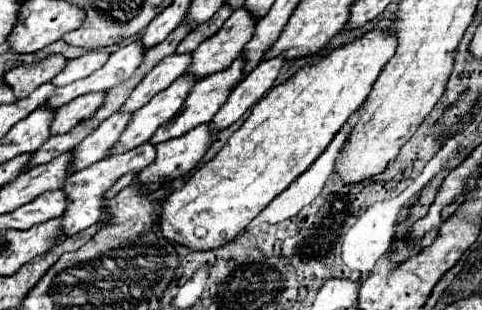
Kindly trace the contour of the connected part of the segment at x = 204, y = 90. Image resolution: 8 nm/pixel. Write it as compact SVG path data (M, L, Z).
M239 54L239 56L233 60L233 64L231 64L229 68L225 68L225 70L221 70L221 72L215 72L215 74L209 74L209 76L201 78L201 80L193 86L193 92L189 92L185 104L181 106L181 112L177 112L177 116L173 118L173 122L169 120L169 124L163 124L163 126L151 136L149 142L153 142L153 144L165 142L165 140L183 136L185 132L189 132L191 128L195 128L195 126L199 126L199 124L209 122L209 120L215 116L215 112L227 102L229 94L231 94L233 88L243 80L243 76L245 76L245 56Z

